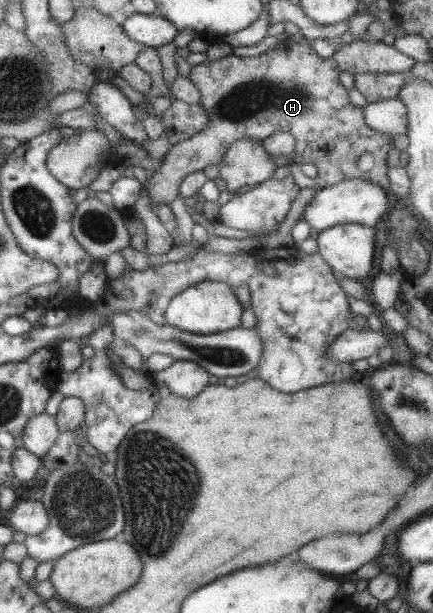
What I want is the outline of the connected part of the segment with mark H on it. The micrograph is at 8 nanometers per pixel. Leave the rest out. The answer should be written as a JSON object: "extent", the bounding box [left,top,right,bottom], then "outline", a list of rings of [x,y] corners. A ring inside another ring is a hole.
{"extent":[147,37,393,211],"outline":[[[290,37],[277,43],[257,57],[237,57],[228,54],[218,61],[203,62],[190,70],[188,79],[200,93],[200,104],[207,114],[207,125],[175,145],[171,145],[164,155],[161,166],[148,174],[147,197],[153,211],[157,205],[170,204],[178,194],[183,178],[195,171],[202,171],[207,165],[221,162],[225,147],[239,138],[264,140],[277,132],[289,132],[295,140],[293,163],[313,164],[317,170],[315,184],[319,188],[329,187],[343,180],[359,178],[377,184],[389,192],[387,164],[389,150],[393,148],[392,137],[372,130],[365,123],[363,108],[349,102],[347,90],[339,83],[341,71],[332,58],[319,57],[313,48]]]}

